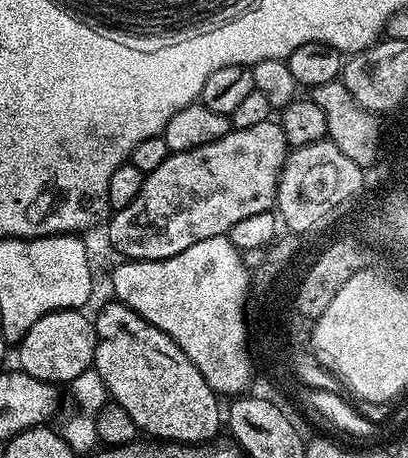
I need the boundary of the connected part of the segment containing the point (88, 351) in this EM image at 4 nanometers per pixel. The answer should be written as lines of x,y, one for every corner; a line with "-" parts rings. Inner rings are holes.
55,310
42,316
19,342
19,369
35,379
52,385
70,384
82,372
93,367
96,358
97,332
93,319
80,310

